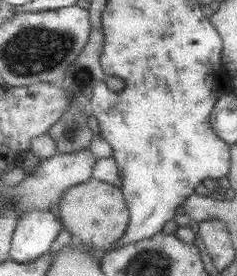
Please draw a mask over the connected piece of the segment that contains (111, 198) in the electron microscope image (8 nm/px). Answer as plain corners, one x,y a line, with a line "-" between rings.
96,178
67,187
60,196
60,221
72,236
85,246
91,245
102,249
114,245
123,236
128,222
130,210
119,187

